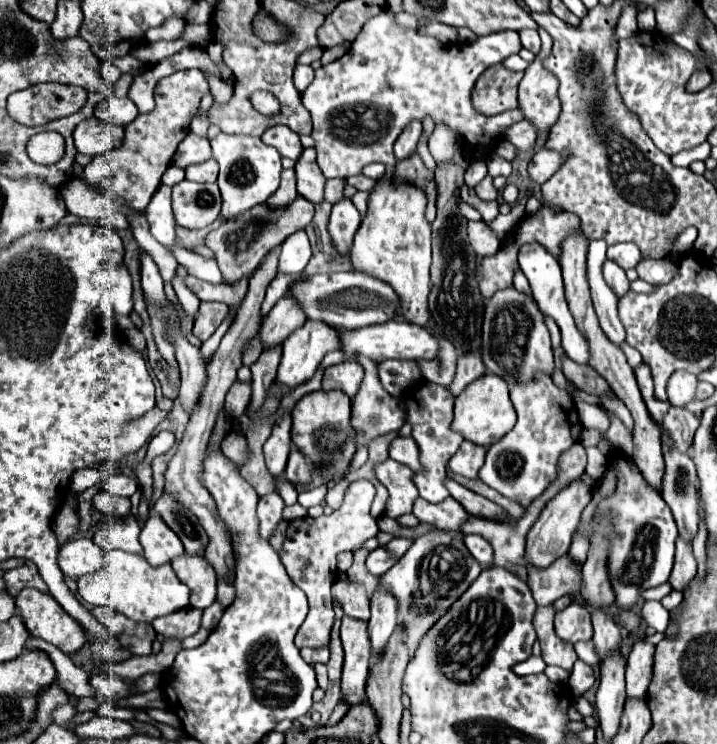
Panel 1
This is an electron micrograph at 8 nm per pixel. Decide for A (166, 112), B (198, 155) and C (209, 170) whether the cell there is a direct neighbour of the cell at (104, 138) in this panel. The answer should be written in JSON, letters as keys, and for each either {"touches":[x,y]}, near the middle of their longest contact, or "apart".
{"A":{"touches":[115,147]},"B":"apart","C":"apart"}

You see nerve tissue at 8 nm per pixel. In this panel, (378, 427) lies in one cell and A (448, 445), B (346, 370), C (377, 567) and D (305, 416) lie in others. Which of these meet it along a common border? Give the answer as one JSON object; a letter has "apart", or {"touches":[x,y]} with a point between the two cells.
{"A":{"touches":[405,408]},"B":{"touches":[362,378]},"C":"apart","D":{"touches":[351,425]}}

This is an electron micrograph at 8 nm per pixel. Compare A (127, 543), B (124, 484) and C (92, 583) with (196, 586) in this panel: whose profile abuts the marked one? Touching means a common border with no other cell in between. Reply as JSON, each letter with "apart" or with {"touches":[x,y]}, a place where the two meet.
{"A":"apart","B":"apart","C":{"touches":[186,585]}}

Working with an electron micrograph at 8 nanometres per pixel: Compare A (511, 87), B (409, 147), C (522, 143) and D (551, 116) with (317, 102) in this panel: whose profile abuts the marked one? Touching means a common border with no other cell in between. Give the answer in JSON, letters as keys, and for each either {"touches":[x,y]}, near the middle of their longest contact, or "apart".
{"A":{"touches":[473,91]},"B":{"touches":[400,134]},"C":{"touches":[511,127]},"D":{"touches":[520,110]}}

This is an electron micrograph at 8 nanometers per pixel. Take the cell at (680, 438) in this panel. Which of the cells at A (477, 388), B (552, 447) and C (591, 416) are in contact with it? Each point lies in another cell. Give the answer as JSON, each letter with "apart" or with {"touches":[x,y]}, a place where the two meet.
{"A":"apart","B":"apart","C":"apart"}

